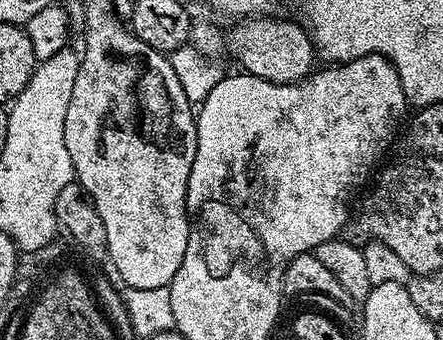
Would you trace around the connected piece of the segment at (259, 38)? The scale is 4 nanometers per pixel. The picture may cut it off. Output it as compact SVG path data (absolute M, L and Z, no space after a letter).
M247 17L228 29L228 53L239 61L241 68L260 79L291 85L303 81L315 68L314 44L297 20L280 21L278 17Z

